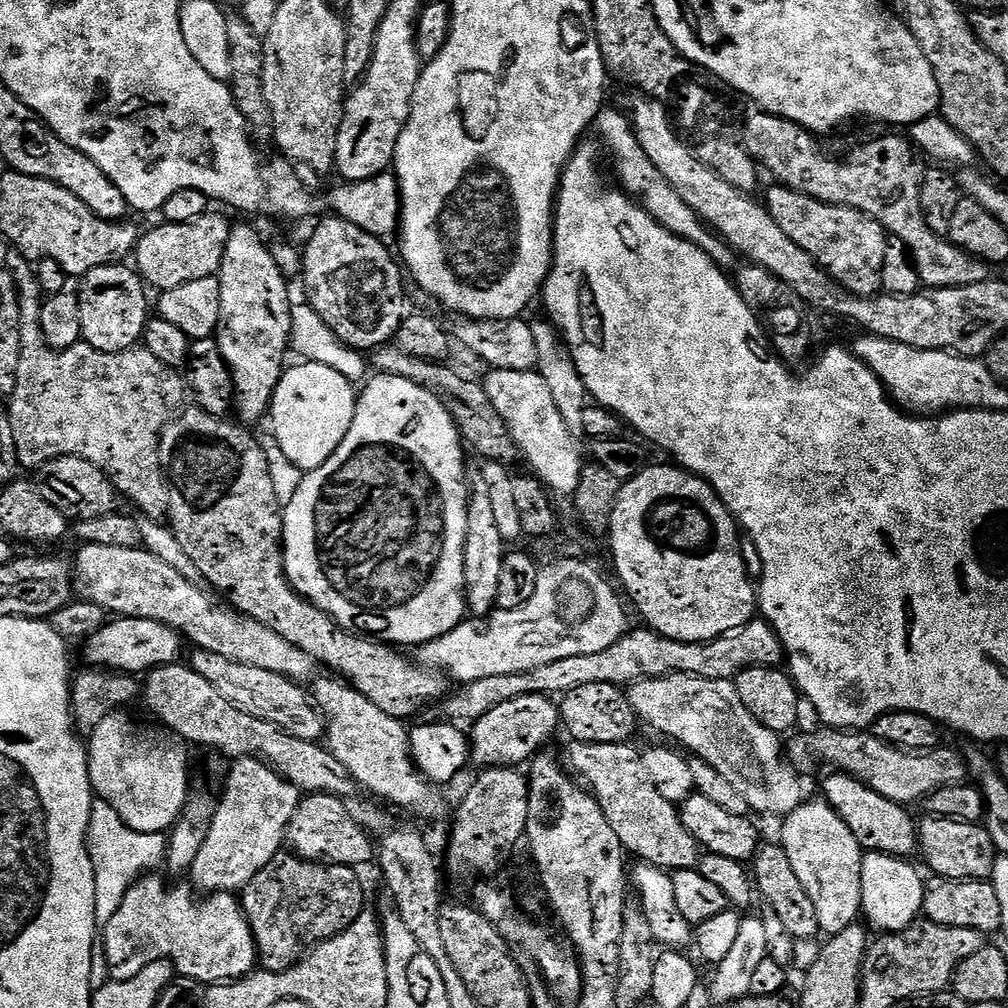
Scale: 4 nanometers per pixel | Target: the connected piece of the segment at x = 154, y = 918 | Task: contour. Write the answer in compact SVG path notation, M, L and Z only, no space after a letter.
M145 874L132 884L114 918L102 926L111 979L134 978L138 970L166 960L183 979L211 986L243 980L257 967L256 943L233 893L213 892L204 901L195 900L187 883L168 888L156 875Z

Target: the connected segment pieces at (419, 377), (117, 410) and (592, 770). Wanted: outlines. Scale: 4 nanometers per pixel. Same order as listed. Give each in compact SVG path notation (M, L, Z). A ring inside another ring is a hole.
M395 346L375 349L371 353L370 364L379 375L416 380L425 388L430 389L447 406L448 412L454 418L456 428L460 432L460 439L471 451L473 448L481 456L481 461L507 465L513 463L512 435L506 426L506 422L502 422L498 410L494 410L494 406L484 390L483 383L476 381L475 384L474 381L459 376L454 369L448 368L447 363L431 364L422 358L414 358Z
M12 254L6 268L20 291L22 310L22 354L18 358L14 394L6 404L10 430L14 430L17 461L29 470L41 468L59 456L77 456L86 462L94 462L94 466L107 474L117 493L137 508L137 513L142 512L143 517L157 522L167 521L168 481L160 468L160 435L177 409L185 403L185 377L177 369L166 366L166 362L158 362L158 358L142 346L121 352L94 350L83 342L69 348L51 348L40 329L42 293L35 267L23 256Z
M572 742L569 745L567 767L596 797L598 806L602 806L602 814L606 814L606 822L610 822L614 834L618 834L625 853L632 855L633 852L637 861L665 870L696 868L699 865L702 855L700 845L692 837L690 830L682 826L677 805L658 794L654 782L650 782L650 774L646 774L641 753L635 752L631 743Z

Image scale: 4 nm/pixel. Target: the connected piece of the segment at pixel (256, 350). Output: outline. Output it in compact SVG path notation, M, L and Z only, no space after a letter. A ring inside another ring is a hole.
M238 222L232 224L230 230L230 238L226 242L226 254L222 254L222 262L220 263L220 271L218 273L218 279L220 282L220 293L222 294L222 306L218 310L218 326L216 327L216 335L214 337L217 346L220 347L220 353L222 358L226 362L226 366L230 370L232 375L232 385L236 391L234 397L234 412L235 415L240 415L239 423L244 426L253 426L260 419L269 415L272 399L274 398L274 390L278 386L278 382L285 374L286 363L284 364L284 355L290 352L290 341L292 339L292 309L294 307L293 301L288 301L288 284L289 281L284 276L282 270L278 268L278 263L275 262L272 257L272 248L267 244L264 245L264 240L251 228L248 224L238 224Z

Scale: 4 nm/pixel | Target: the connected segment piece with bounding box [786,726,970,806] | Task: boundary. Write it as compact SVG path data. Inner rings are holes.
M827 726L817 729L817 732L804 732L801 736L793 735L789 744L787 741L786 759L797 773L828 767L833 773L853 776L858 782L870 786L874 794L882 794L882 798L890 798L895 804L913 806L919 800L920 803L927 801L934 790L963 784L970 776L967 759L947 746L911 752L882 742L868 730L841 730Z

